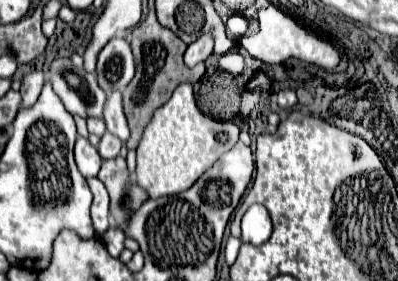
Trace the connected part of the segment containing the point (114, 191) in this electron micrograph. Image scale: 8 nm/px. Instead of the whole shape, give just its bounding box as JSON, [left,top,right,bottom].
[97,156,147,230]

